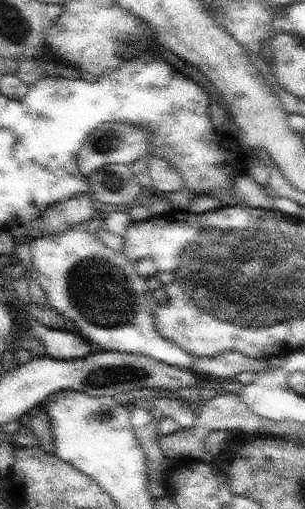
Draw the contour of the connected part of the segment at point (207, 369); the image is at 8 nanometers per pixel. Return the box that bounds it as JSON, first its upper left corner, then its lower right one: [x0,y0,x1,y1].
[192,351,267,380]

